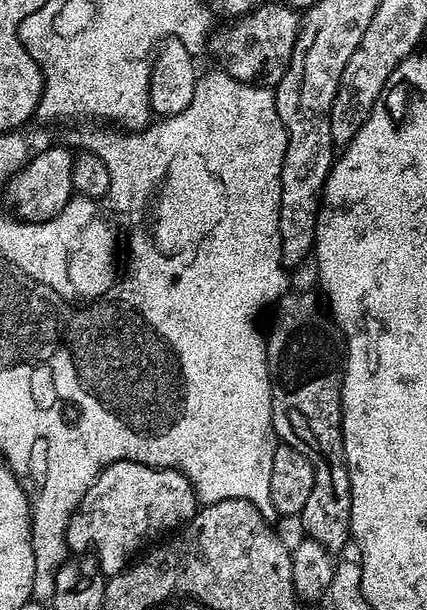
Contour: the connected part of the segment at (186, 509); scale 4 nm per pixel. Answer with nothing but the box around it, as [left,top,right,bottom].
[68,461,198,575]

